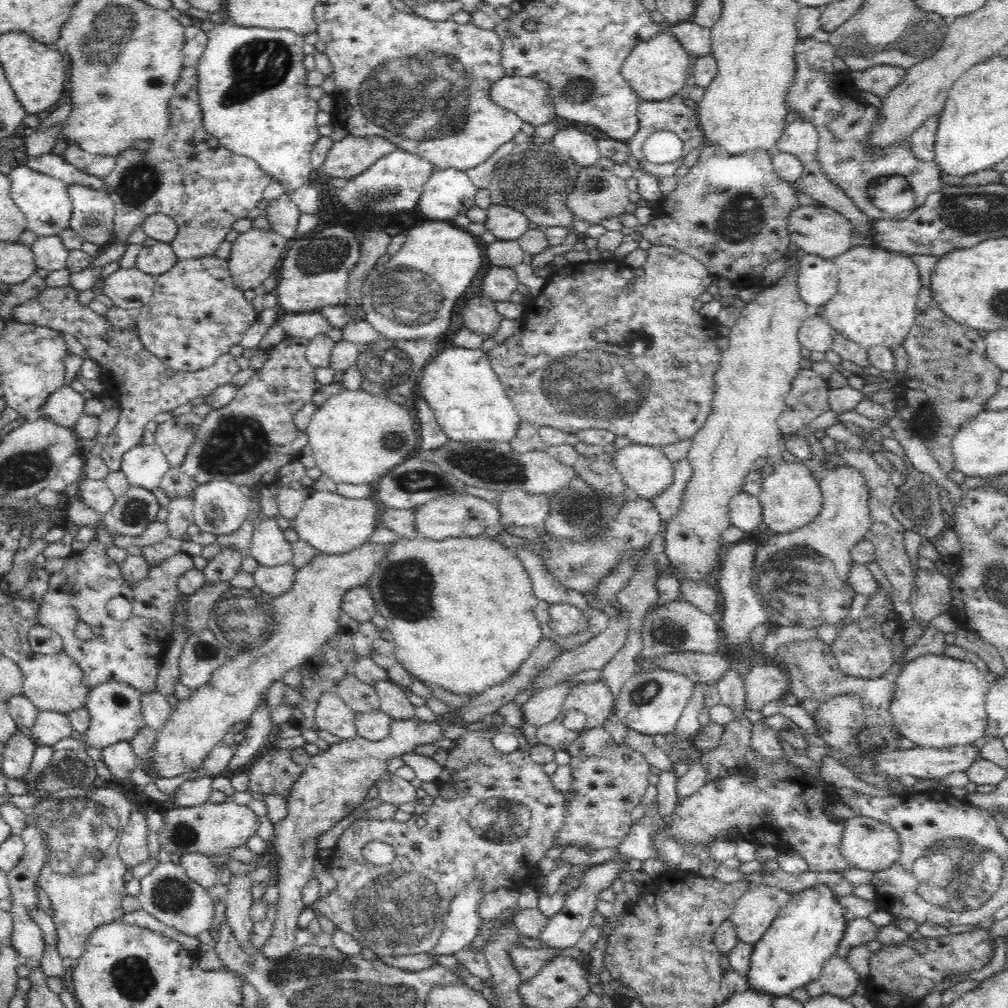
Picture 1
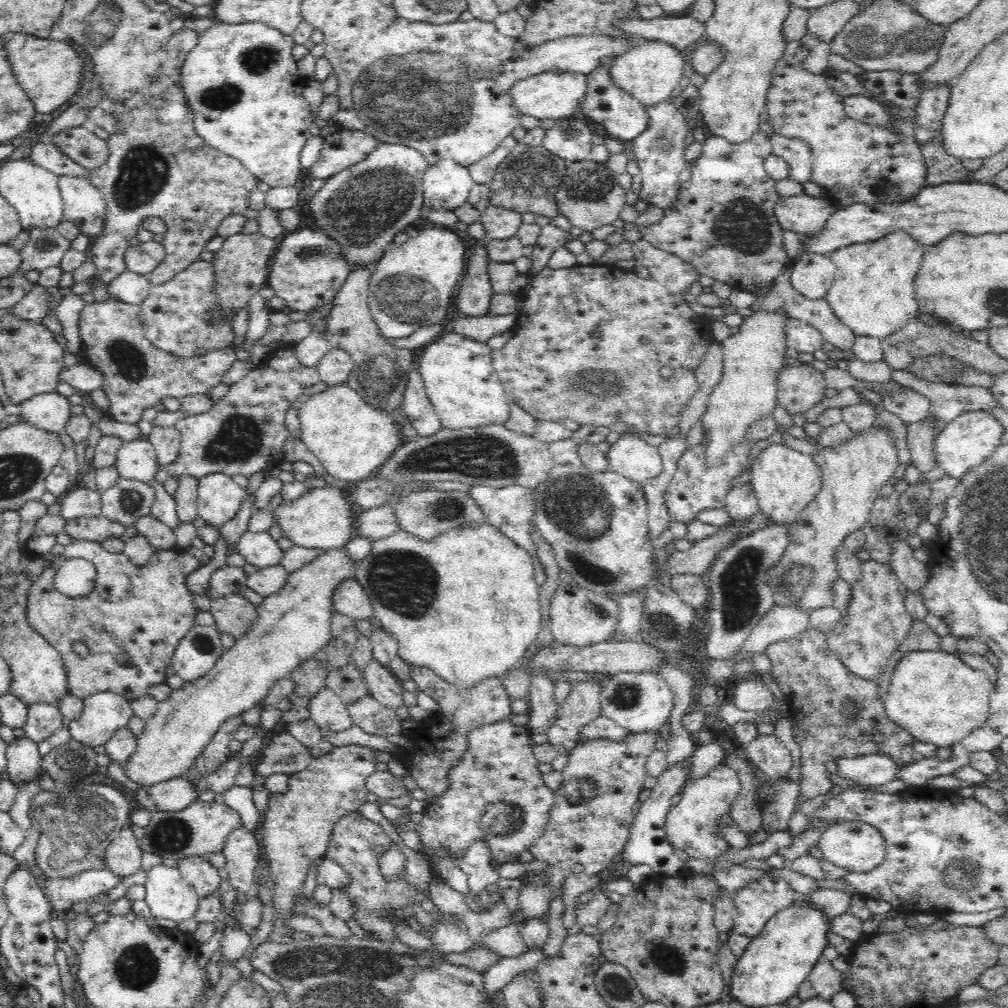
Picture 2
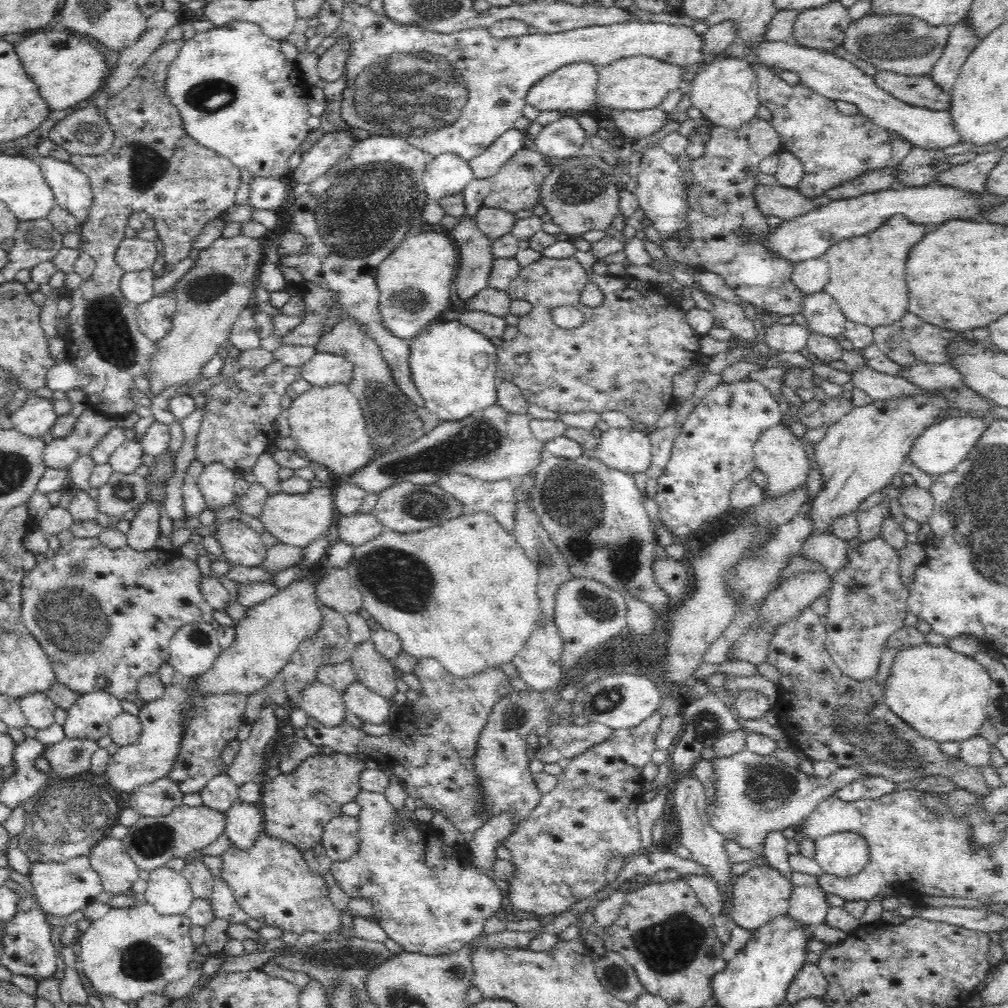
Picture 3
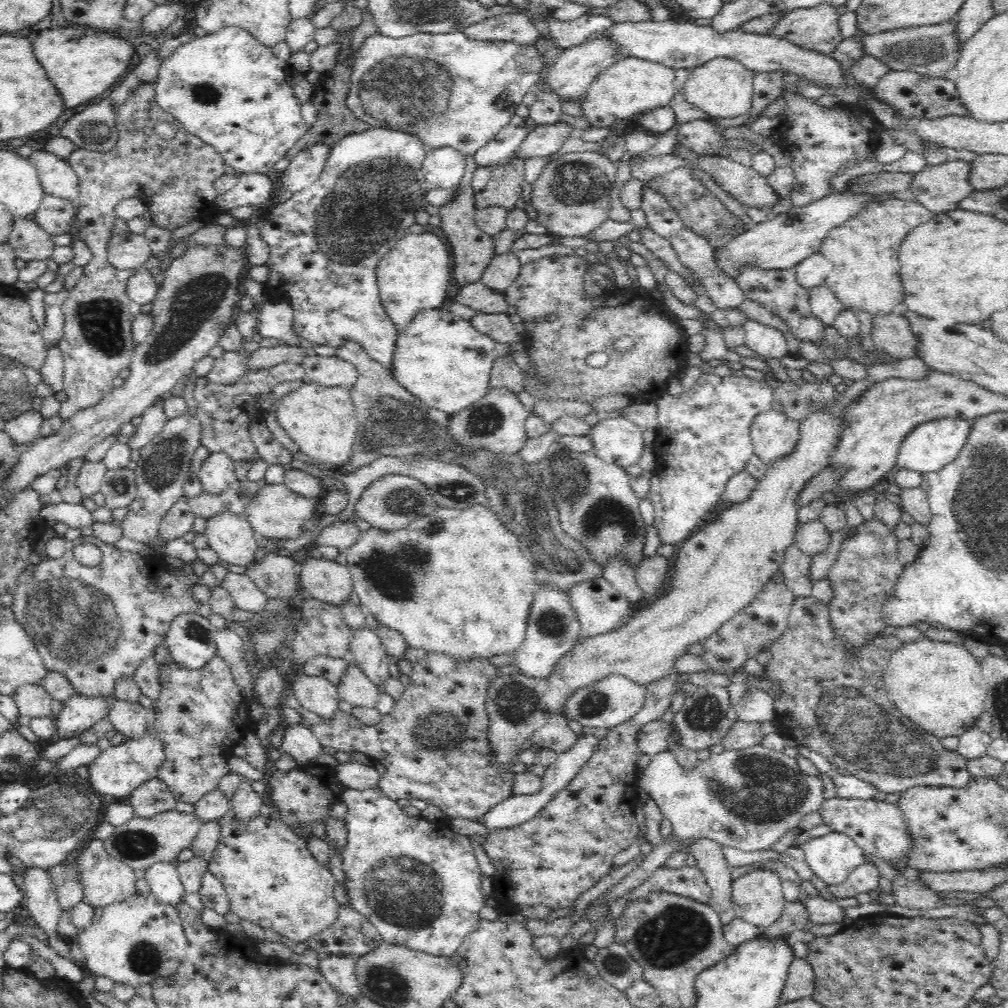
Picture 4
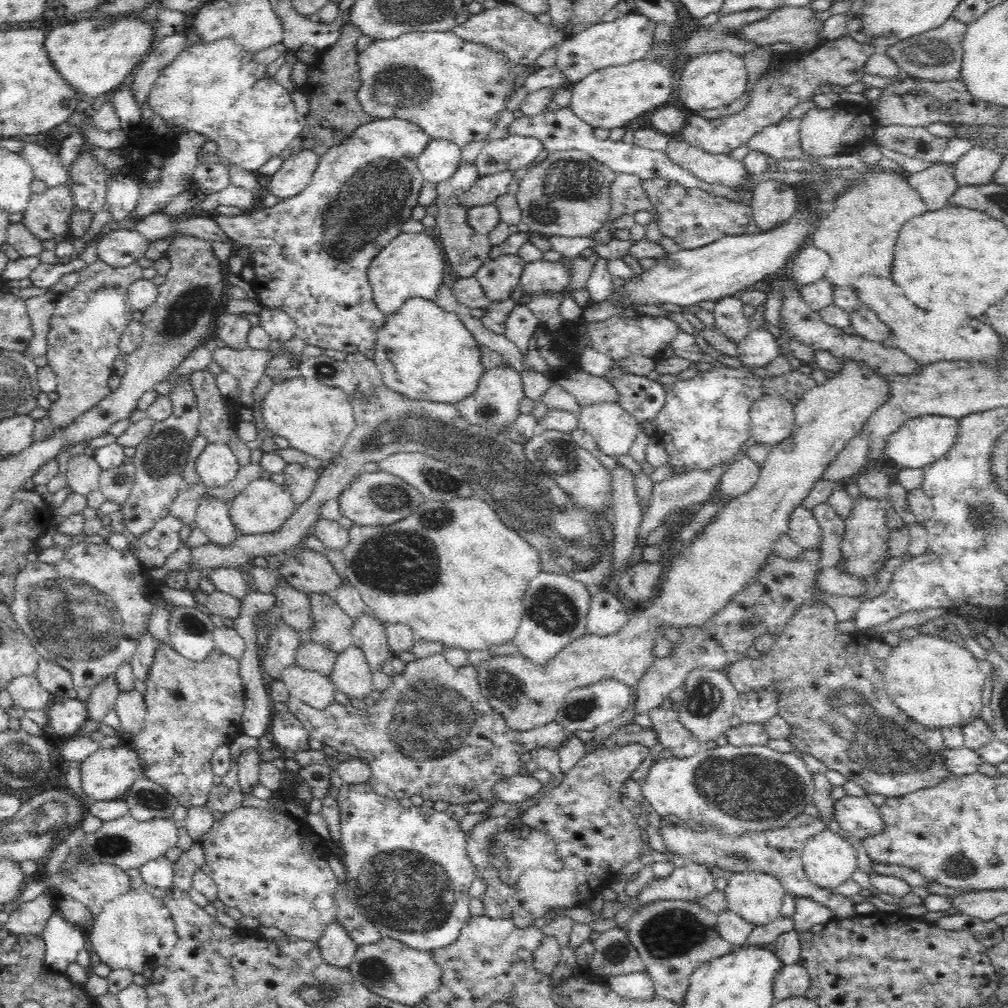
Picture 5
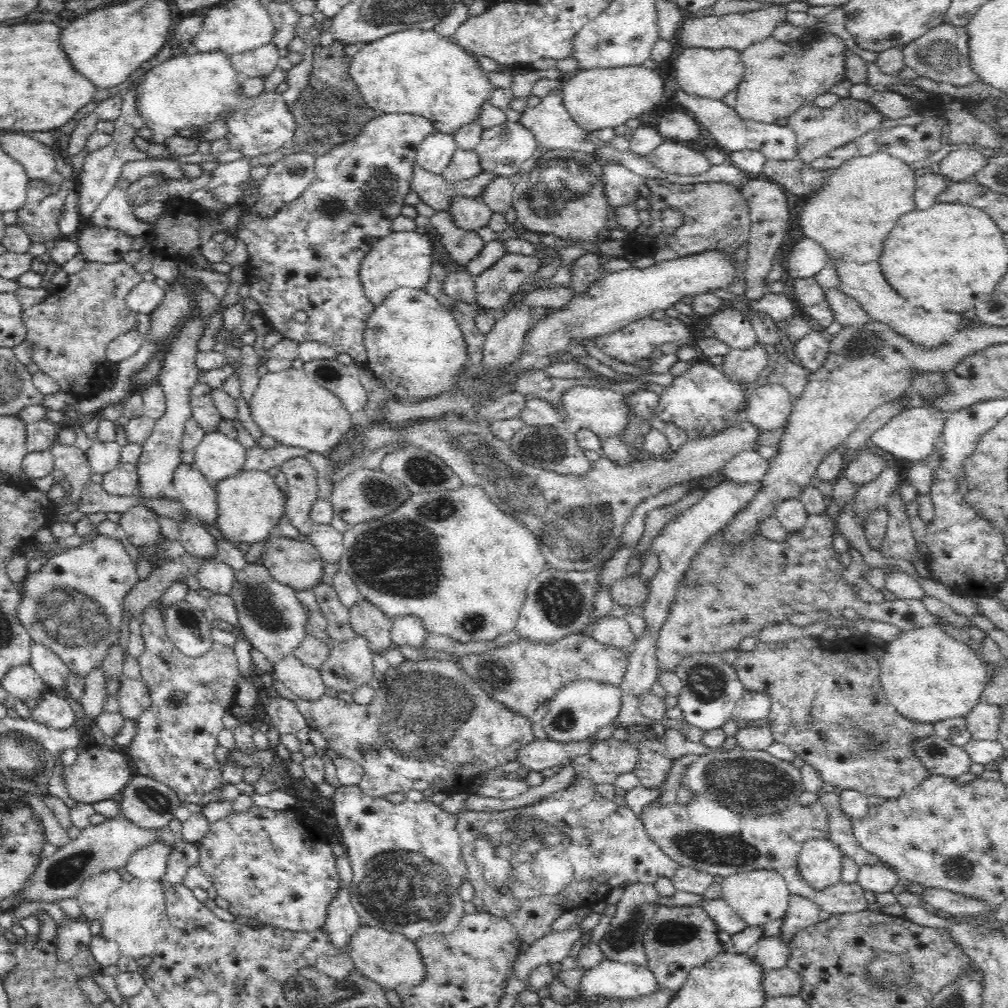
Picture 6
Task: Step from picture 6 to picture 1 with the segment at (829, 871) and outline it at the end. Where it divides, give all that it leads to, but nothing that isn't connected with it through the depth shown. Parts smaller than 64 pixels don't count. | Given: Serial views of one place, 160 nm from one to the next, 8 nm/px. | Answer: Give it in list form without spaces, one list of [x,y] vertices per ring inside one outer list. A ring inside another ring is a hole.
[[[854,816],[844,821],[844,834],[840,844],[842,857],[860,870],[871,871],[876,874],[891,868],[900,856],[900,837],[888,823],[879,822],[868,816]]]

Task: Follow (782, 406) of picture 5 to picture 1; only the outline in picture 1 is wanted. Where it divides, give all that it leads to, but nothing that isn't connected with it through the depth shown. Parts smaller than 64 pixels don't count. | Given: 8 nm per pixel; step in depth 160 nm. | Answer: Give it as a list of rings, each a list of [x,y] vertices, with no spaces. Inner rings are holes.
[[[778,455],[766,466],[763,485],[759,492],[762,503],[763,522],[775,533],[790,533],[810,524],[822,510],[823,494],[819,481],[802,462],[788,463]]]

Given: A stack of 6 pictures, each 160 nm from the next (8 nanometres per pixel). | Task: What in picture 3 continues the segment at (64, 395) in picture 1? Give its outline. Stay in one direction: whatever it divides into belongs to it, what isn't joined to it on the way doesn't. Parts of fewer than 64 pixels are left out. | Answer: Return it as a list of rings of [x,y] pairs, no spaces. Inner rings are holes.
[[[31,396],[20,408],[12,412],[10,419],[13,428],[29,436],[44,436],[56,424],[58,415],[54,411],[53,400]]]

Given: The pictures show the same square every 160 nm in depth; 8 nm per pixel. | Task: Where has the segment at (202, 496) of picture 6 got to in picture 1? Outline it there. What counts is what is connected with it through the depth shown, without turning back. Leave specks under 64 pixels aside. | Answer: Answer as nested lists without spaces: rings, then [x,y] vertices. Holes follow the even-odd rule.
[[[266,517],[253,533],[250,555],[260,566],[272,567],[288,564],[292,560],[292,543],[285,538],[275,517]]]

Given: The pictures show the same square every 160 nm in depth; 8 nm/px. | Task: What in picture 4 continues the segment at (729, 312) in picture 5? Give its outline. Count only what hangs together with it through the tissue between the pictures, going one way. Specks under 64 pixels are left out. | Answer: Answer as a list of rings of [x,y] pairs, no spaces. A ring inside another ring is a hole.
[[[652,180],[644,181],[643,200],[641,202],[641,209],[645,212],[649,228],[662,238],[670,241],[682,264],[690,271],[696,272],[696,275],[702,279],[703,293],[708,294],[708,297],[712,299],[717,308],[723,308],[724,310],[738,308],[746,298],[741,291],[738,291],[735,280],[725,276],[725,272],[717,264],[715,260],[716,248],[712,247],[700,234],[688,229],[684,225],[684,221],[678,217],[676,209],[672,209],[672,205],[668,205],[670,201],[664,199],[656,189],[650,189],[650,184],[652,184]]]

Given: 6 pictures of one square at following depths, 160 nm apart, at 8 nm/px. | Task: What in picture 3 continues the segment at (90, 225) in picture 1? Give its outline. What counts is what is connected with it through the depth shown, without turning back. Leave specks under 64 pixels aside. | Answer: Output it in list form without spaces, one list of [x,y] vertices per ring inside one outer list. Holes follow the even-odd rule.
[[[43,156],[34,158],[39,162],[42,174],[54,193],[56,204],[73,214],[78,226],[82,226],[92,204],[92,187],[88,177],[71,162]]]

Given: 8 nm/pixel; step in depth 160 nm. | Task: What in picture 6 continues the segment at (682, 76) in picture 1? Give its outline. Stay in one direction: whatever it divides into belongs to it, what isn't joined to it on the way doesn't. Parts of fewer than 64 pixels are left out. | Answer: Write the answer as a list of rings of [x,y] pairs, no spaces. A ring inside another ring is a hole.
[[[641,65],[618,68],[590,68],[564,82],[562,99],[570,117],[588,132],[616,128],[654,108],[664,96],[664,78],[658,69]]]

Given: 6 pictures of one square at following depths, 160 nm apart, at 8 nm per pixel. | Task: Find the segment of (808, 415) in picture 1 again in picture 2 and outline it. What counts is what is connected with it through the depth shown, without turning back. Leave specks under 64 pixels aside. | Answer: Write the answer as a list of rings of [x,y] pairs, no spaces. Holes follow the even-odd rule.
[[[802,363],[799,366],[786,365],[778,374],[777,403],[782,405],[791,417],[808,412],[813,406],[827,397],[827,382],[823,372],[818,371],[812,363]]]

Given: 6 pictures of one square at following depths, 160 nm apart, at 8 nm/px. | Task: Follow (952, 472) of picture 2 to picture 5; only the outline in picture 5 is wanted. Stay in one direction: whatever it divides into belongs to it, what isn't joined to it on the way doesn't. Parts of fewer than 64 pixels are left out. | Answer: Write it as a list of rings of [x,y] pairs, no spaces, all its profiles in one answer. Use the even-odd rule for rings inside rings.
[[[916,416],[906,420],[896,432],[890,434],[884,452],[888,454],[890,460],[896,462],[896,469],[923,469],[927,465],[934,464],[936,460],[944,458],[952,450],[958,430],[960,430],[960,423],[958,419],[951,416]]]

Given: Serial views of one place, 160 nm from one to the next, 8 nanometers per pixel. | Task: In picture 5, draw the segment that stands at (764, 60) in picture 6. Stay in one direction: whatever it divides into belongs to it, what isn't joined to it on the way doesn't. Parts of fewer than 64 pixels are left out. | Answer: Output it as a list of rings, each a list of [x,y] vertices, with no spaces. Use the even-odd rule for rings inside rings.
[[[849,34],[840,36],[836,40],[826,39],[818,47],[808,55],[794,54],[788,49],[780,56],[773,54],[776,60],[785,60],[788,68],[782,68],[780,74],[775,74],[766,68],[757,80],[751,92],[750,102],[745,109],[732,111],[730,115],[712,121],[693,115],[681,128],[682,140],[712,154],[730,154],[732,150],[748,144],[748,140],[762,128],[779,124],[781,119],[797,104],[812,100],[814,90],[819,86],[827,83],[847,87],[861,80],[865,73],[865,64],[870,56],[879,52],[874,45],[858,42]]]

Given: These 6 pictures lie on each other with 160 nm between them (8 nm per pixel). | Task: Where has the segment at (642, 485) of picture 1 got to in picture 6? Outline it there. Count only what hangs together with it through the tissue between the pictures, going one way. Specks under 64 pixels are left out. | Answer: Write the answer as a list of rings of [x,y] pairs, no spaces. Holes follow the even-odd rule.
[[[577,385],[562,398],[562,401],[566,420],[578,422],[581,429],[593,432],[601,438],[602,442],[608,438],[625,434],[626,426],[628,426],[628,408],[622,393],[612,392],[605,386],[600,389]]]

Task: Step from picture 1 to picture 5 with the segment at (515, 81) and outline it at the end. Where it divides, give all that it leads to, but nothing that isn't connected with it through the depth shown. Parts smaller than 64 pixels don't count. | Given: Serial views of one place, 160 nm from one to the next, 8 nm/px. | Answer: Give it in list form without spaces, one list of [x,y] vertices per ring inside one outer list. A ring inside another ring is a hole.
[[[639,11],[630,12],[610,22],[592,24],[584,32],[569,37],[559,46],[555,67],[563,72],[566,85],[570,86],[584,80],[596,70],[649,58],[656,27],[654,20]]]

